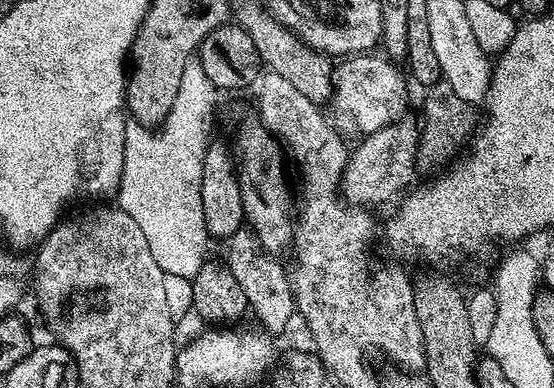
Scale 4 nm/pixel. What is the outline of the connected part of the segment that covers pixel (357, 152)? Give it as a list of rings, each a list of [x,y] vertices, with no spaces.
[[[404,116],[381,130],[367,133],[361,140],[358,148],[349,153],[340,192],[347,203],[368,208],[392,199],[400,191],[403,193],[414,182],[419,123],[413,117]]]

